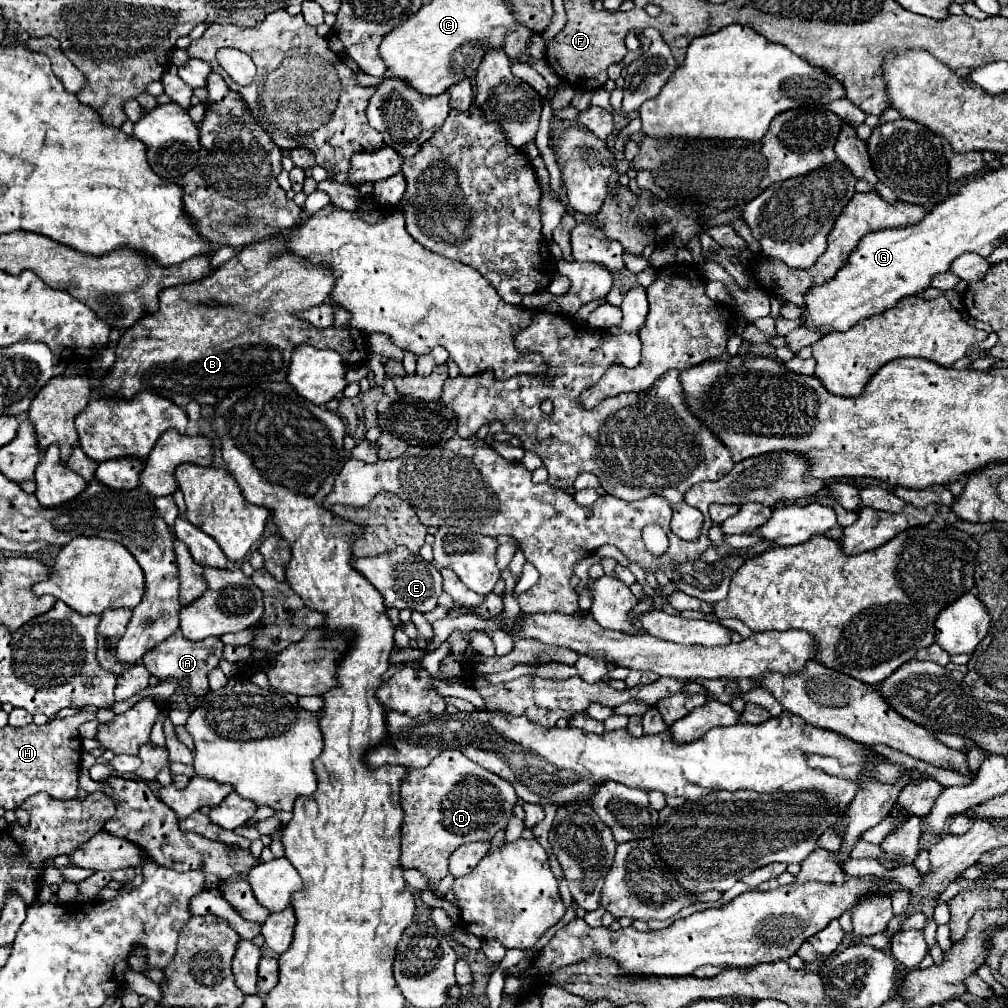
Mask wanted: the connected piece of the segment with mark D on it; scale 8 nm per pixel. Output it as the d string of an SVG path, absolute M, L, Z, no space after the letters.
M441 751L431 765L423 769L409 771L407 779L401 785L401 799L403 799L403 837L401 837L401 865L405 869L419 869L431 879L431 889L447 875L447 857L461 847L463 843L471 841L489 841L497 831L505 831L509 819L513 817L513 807L517 805L517 793L509 781L499 779L499 775L475 765L469 757L459 751Z

